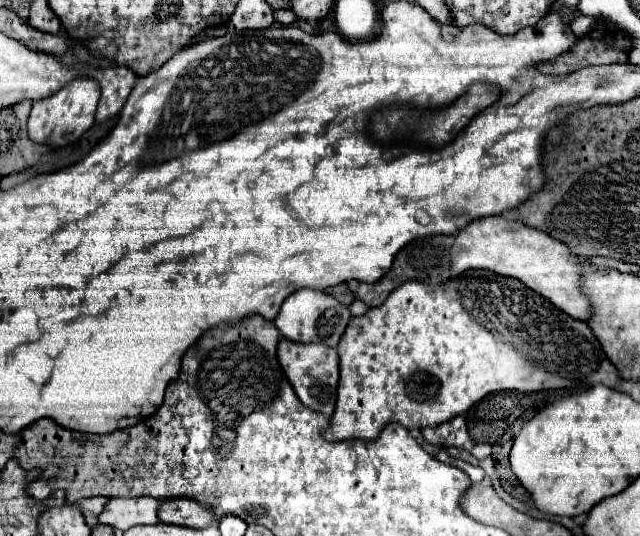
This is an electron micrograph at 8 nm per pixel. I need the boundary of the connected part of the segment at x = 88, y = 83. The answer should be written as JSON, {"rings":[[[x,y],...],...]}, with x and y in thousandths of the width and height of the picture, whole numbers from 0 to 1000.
{"rings":[[[120,144],[108,159],[95,162],[95,170],[83,174],[73,185],[52,188],[52,203],[45,215],[45,256],[55,267],[77,267],[83,274],[98,274],[108,263],[127,256],[148,226],[148,203],[158,181],[158,162],[145,144]]]}

